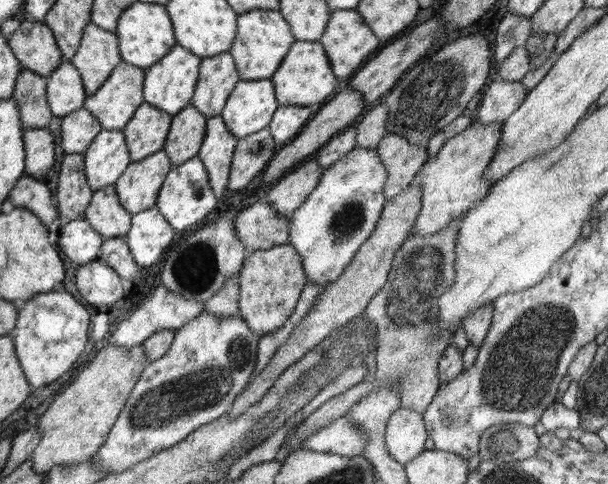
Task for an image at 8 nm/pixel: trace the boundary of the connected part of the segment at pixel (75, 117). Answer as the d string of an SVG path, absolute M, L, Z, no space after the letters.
M76 109L62 116L61 147L66 154L83 155L101 130L101 124L89 110Z

